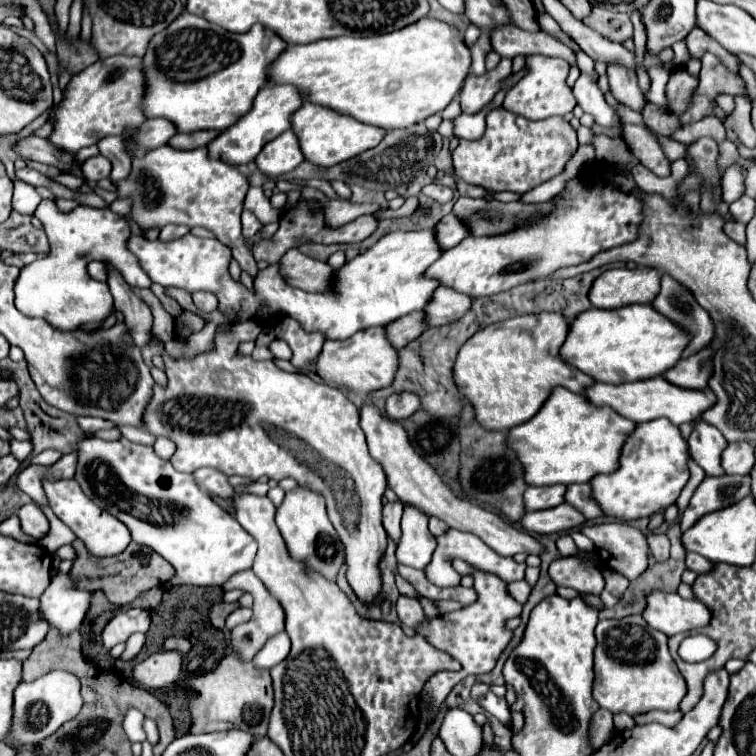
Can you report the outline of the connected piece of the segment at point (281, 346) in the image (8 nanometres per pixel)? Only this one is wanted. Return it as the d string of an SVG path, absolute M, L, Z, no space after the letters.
M274 339L274 341L270 343L270 351L272 351L272 355L278 357L278 359L290 359L290 357L292 357L292 351L290 351L288 343L282 341L282 339Z

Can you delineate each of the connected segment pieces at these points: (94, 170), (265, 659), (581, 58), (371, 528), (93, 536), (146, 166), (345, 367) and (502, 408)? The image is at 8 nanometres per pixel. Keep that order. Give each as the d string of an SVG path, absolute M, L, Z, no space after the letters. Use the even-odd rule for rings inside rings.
M96 155L96 157L86 159L86 161L82 163L82 167L80 167L80 171L82 171L82 175L84 175L86 181L108 179L108 177L110 177L110 169L112 169L110 161L108 161L106 157L102 157L102 155Z
M282 631L266 641L266 645L252 659L252 665L258 669L272 669L280 661L284 661L288 657L288 653L290 653L290 639Z
M576 51L576 62L577 66L582 73L586 73L591 76L594 80L598 80L598 74L594 69L594 61L588 57L583 51Z
M246 321L246 323L238 323L234 325L232 333L216 333L216 349L212 353L206 353L206 355L200 355L192 361L172 361L166 353L162 355L164 357L164 363L166 363L166 375L168 375L168 387L166 389L160 389L158 385L154 387L154 397L148 405L148 413L146 413L146 429L160 437L168 437L176 443L176 453L172 455L172 465L176 471L182 471L182 473L192 473L196 471L198 467L210 467L210 469L218 469L222 471L224 475L240 475L240 477L248 477L248 479L258 479L262 475L266 475L268 479L274 479L274 481L282 481L286 477L292 477L298 481L300 487L306 487L306 489L312 489L312 491L318 491L324 499L326 499L326 509L328 509L328 515L330 515L330 521L332 525L336 527L336 531L340 533L340 539L344 541L346 545L346 565L348 565L348 581L352 585L352 589L356 591L356 595L364 601L374 601L380 593L380 569L378 569L378 561L380 557L384 555L386 551L386 533L384 533L384 527L382 527L382 495L386 491L386 477L384 477L384 471L382 467L372 461L370 453L368 453L368 447L366 447L366 437L364 437L364 431L360 429L360 411L356 409L356 405L338 389L332 389L332 387L326 387L324 383L316 383L312 381L310 377L306 375L300 375L300 373L286 373L286 371L280 371L274 363L270 361L254 361L252 357L238 357L236 353L236 347L240 343L256 340L260 335L262 327L254 321Z
M60 479L60 481L44 481L46 495L52 495L52 509L56 511L56 517L66 523L74 535L86 545L86 549L94 557L112 557L122 553L130 543L130 531L124 523L120 523L116 517L108 515L106 511L98 509L80 489L80 485L74 479Z
M168 145L152 149L142 159L132 159L132 171L128 179L116 181L118 199L130 199L130 219L140 229L162 229L164 225L204 227L216 235L216 239L228 245L232 257L242 271L252 277L258 274L257 262L247 249L240 225L240 213L248 193L248 179L222 161L208 161L206 147L192 151L176 151Z
M372 327L344 341L326 341L314 367L324 383L336 383L354 393L372 393L392 383L396 373L396 349L390 347L382 327Z
M556 313L518 315L480 329L468 339L454 363L454 383L464 399L474 407L474 419L486 431L508 431L534 417L548 399L552 387L566 387L582 393L594 383L558 357L558 349L568 335L568 319Z

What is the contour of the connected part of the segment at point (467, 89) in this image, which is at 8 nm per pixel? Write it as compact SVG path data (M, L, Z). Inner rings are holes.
M502 57L494 71L486 71L482 77L468 75L460 91L462 111L480 111L498 93L498 83L512 71L512 59Z

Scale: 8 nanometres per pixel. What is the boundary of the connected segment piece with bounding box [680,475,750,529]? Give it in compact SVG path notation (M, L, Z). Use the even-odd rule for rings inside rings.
M722 475L722 477L704 477L698 489L694 491L690 505L686 507L680 527L688 529L706 513L730 507L740 499L750 495L750 477L748 475Z

